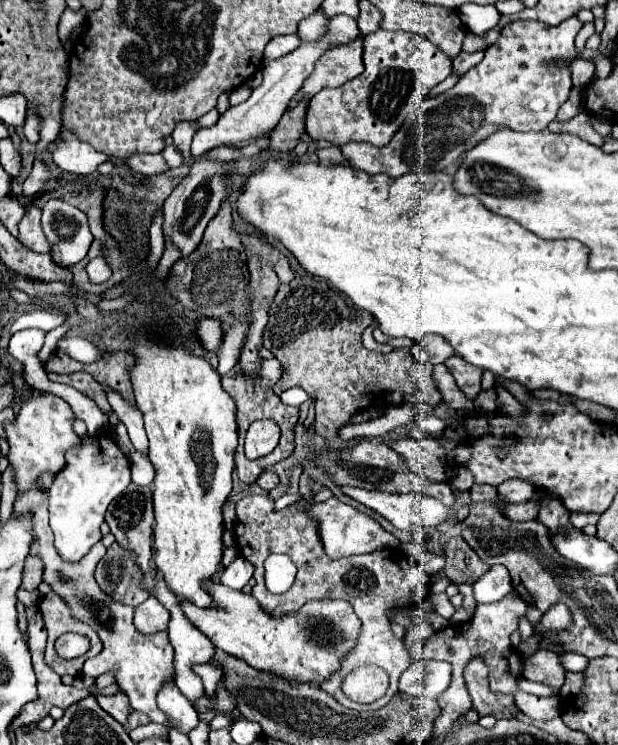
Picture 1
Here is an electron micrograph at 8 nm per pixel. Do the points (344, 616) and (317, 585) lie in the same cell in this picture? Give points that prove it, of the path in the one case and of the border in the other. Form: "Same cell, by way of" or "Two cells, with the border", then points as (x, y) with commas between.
Two cells, with the border (300, 608), (310, 600), (342, 599), (348, 601), (353, 606), (357, 617), (359, 617), (362, 623), (360, 637), (357, 641)

